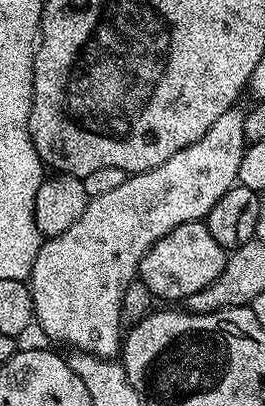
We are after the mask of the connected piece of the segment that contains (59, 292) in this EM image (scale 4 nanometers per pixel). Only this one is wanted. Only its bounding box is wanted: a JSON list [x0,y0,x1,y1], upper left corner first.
[27,106,247,358]

